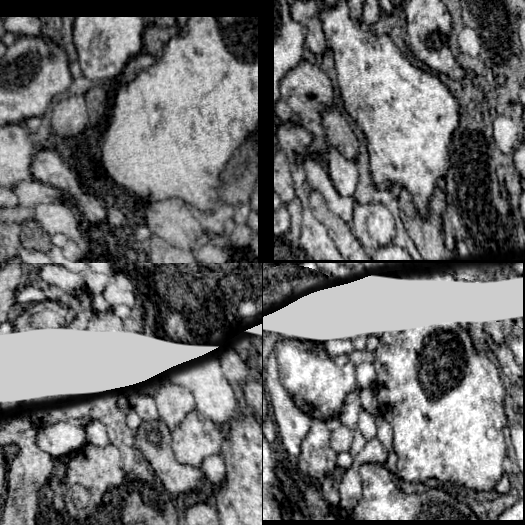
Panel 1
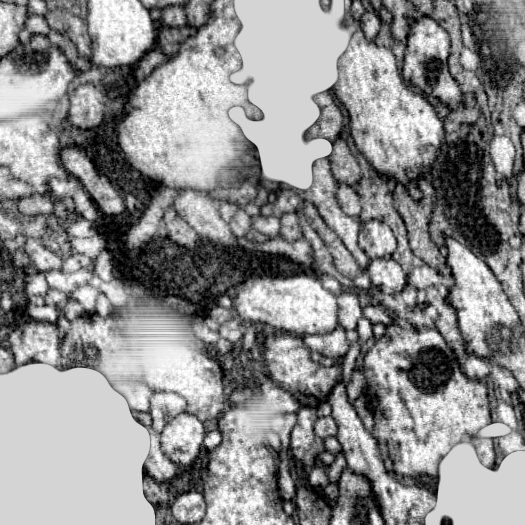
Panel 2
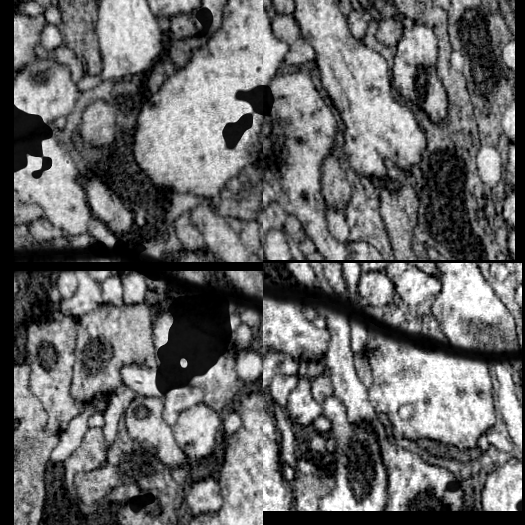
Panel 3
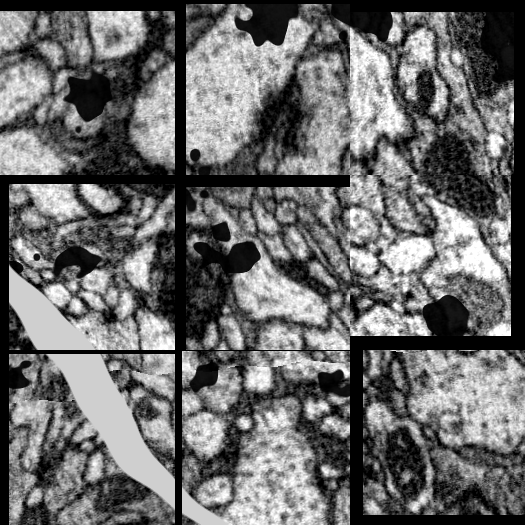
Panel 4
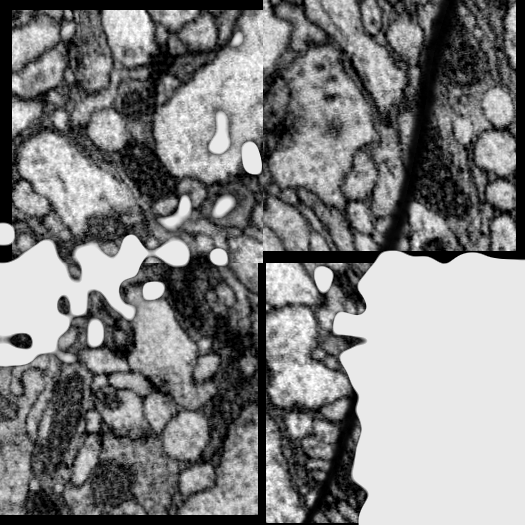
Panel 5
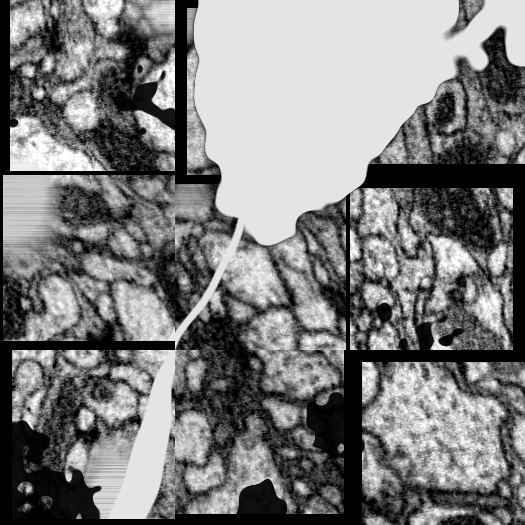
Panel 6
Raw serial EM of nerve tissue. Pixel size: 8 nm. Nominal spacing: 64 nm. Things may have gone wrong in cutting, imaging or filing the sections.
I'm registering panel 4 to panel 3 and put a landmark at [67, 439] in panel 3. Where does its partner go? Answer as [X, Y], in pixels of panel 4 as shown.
[49, 472]

